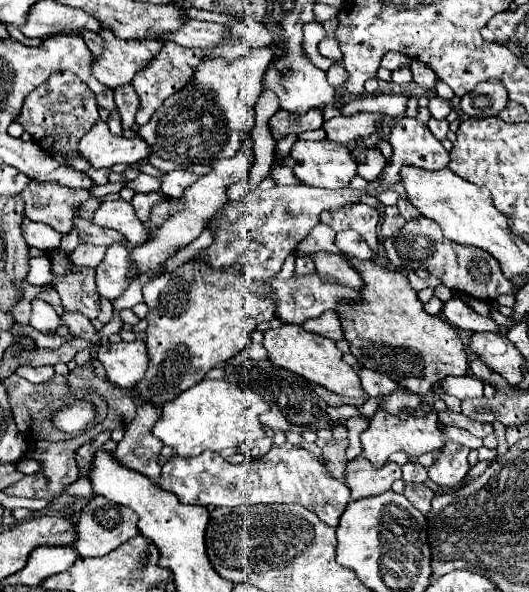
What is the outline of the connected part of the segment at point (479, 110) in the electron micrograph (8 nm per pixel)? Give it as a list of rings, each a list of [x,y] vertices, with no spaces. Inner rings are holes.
[[[489,81],[477,85],[469,95],[463,95],[459,109],[469,117],[483,119],[483,117],[499,115],[505,109],[507,101],[509,99],[505,87],[499,81]]]

